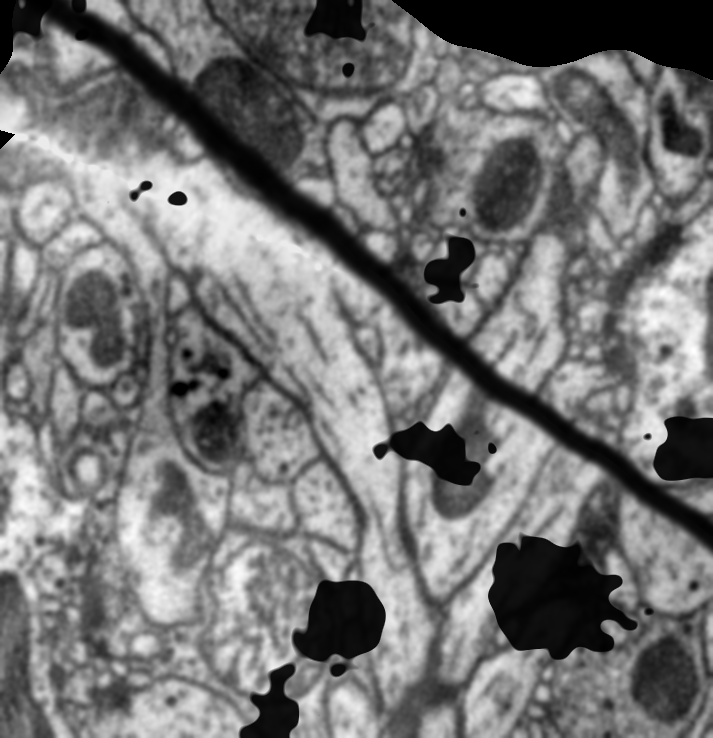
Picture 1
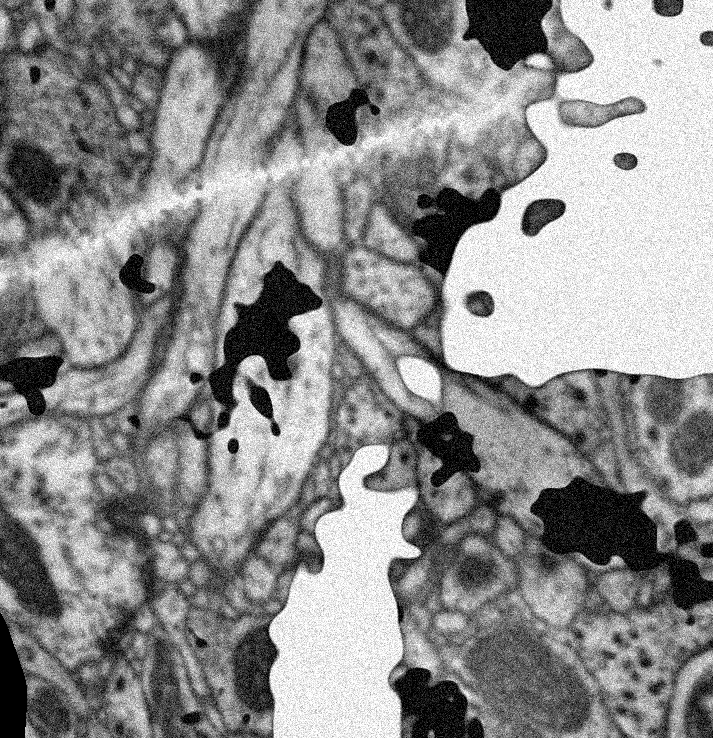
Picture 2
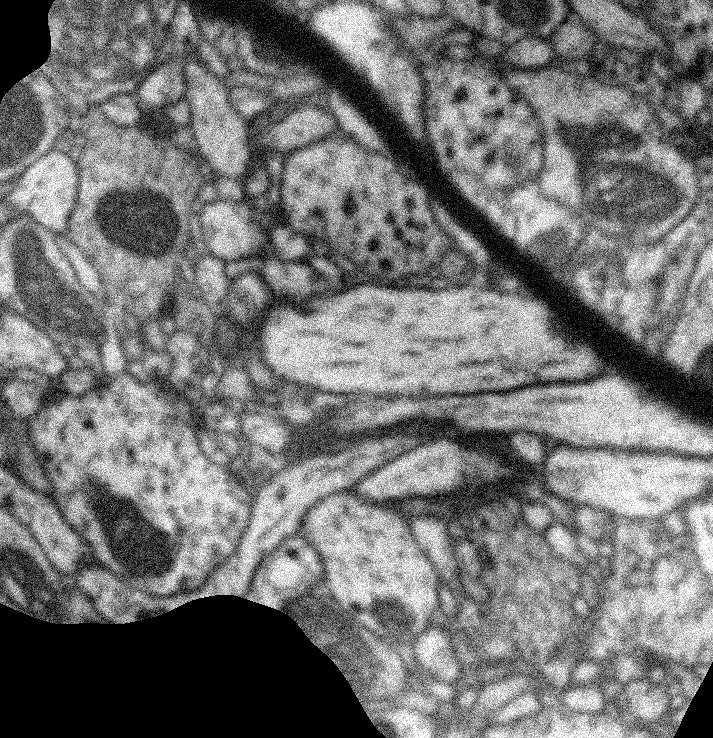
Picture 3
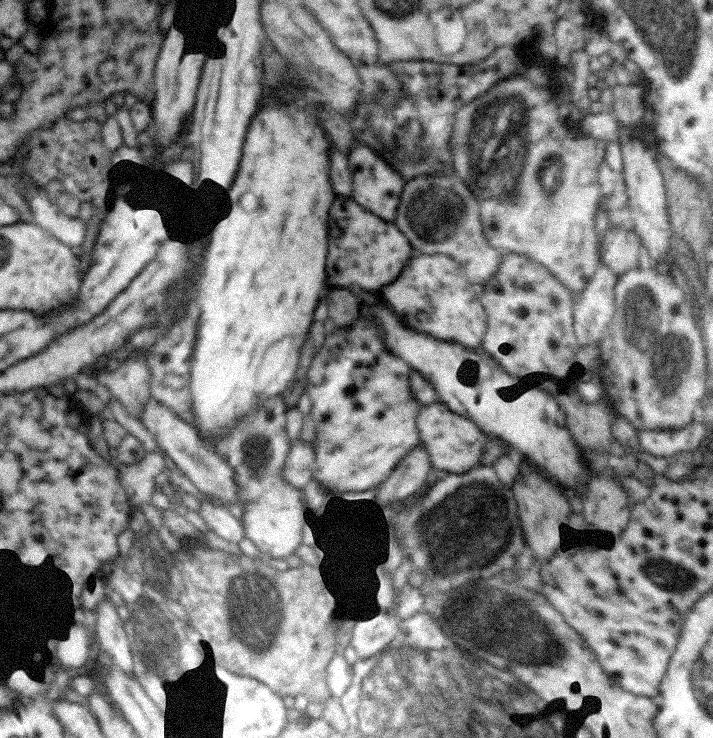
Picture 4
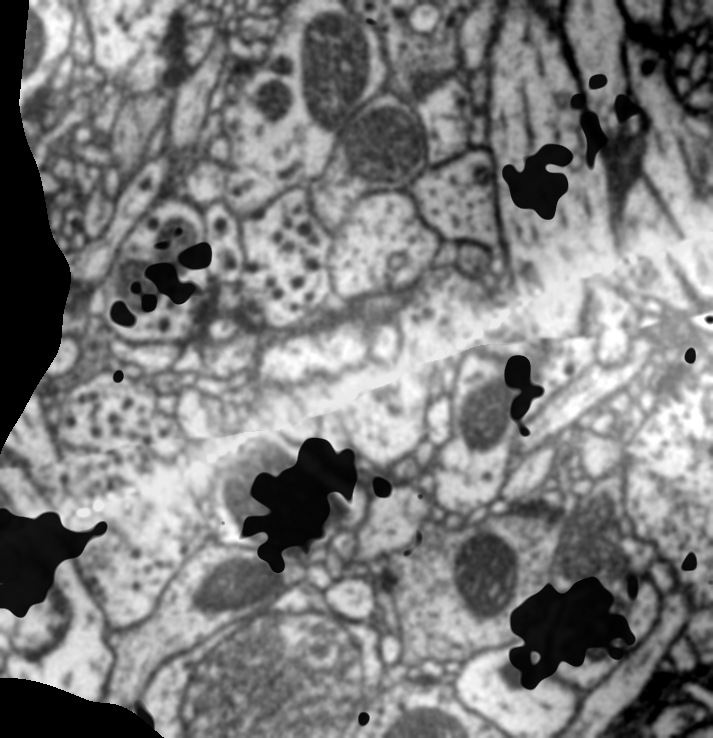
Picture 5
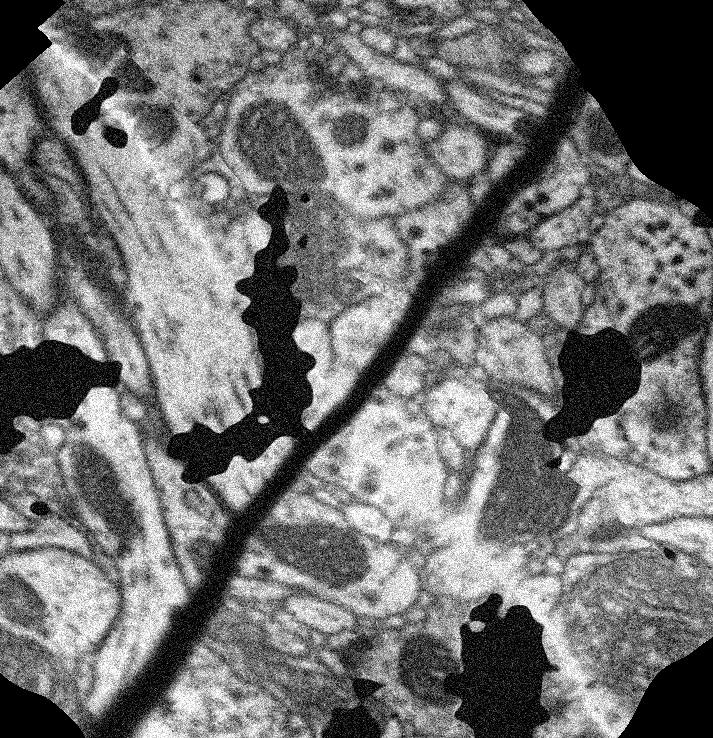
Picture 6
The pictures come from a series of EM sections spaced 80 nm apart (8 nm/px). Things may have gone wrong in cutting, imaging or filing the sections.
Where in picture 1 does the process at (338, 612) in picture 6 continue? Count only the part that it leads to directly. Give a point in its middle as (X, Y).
(491, 279)

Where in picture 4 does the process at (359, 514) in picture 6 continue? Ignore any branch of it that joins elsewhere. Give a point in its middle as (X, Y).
(300, 461)

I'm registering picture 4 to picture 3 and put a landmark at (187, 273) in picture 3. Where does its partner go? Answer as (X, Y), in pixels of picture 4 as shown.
(227, 554)

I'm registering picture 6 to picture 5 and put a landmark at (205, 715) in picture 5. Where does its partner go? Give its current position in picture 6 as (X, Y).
(707, 579)

